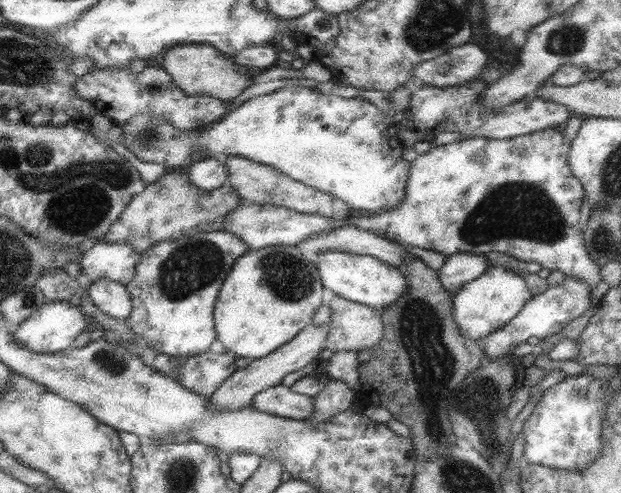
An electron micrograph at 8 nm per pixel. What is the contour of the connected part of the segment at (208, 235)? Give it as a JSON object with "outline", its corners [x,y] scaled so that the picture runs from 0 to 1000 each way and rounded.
{"outline":[[[361,467],[319,471],[316,477],[287,479],[274,489],[258,489],[225,513],[216,562],[201,578],[213,611],[213,633],[200,651],[209,671],[229,684],[240,706],[282,726],[304,726],[337,708],[348,688],[345,621],[362,562],[377,531],[390,521],[399,499],[374,473]]]}

